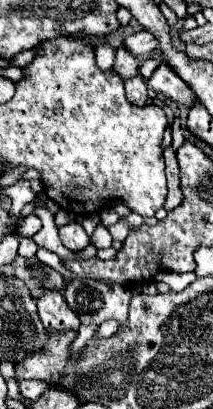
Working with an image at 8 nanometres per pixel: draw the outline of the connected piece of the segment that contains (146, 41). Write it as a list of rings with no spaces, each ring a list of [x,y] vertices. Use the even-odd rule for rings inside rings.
[[[143,30],[143,32],[137,32],[137,34],[131,34],[131,36],[123,38],[121,46],[129,48],[129,52],[133,56],[145,56],[145,54],[149,54],[149,52],[153,52],[157,48],[157,40],[153,38],[151,32]]]

